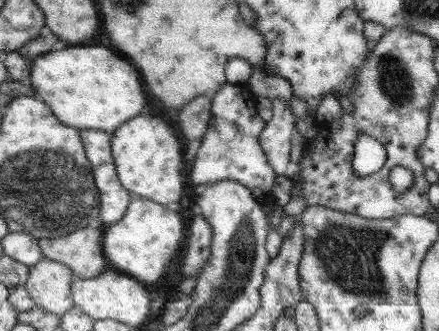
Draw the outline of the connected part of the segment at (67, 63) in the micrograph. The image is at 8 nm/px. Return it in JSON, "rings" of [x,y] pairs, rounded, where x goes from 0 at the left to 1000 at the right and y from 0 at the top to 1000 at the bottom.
{"rings":[[[205,139],[205,145],[150,145],[150,151],[116,151],[80,169],[68,196],[71,266],[82,275],[82,299],[96,302],[114,320],[123,353],[150,381],[166,381],[178,393],[232,393],[255,405],[287,363],[314,350],[323,320],[333,314],[333,278],[319,248],[319,218],[301,205],[287,181],[264,169],[237,139]]]}

